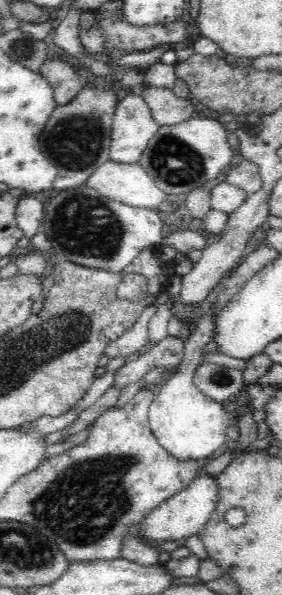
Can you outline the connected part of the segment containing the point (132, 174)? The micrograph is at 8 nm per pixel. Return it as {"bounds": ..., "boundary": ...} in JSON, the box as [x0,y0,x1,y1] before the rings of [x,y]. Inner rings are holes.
{"bounds":[85,162,169,210],"boundary":[[[106,162],[86,180],[85,185],[106,198],[135,208],[156,210],[167,202],[169,196],[155,186],[140,163],[126,165]]]}

